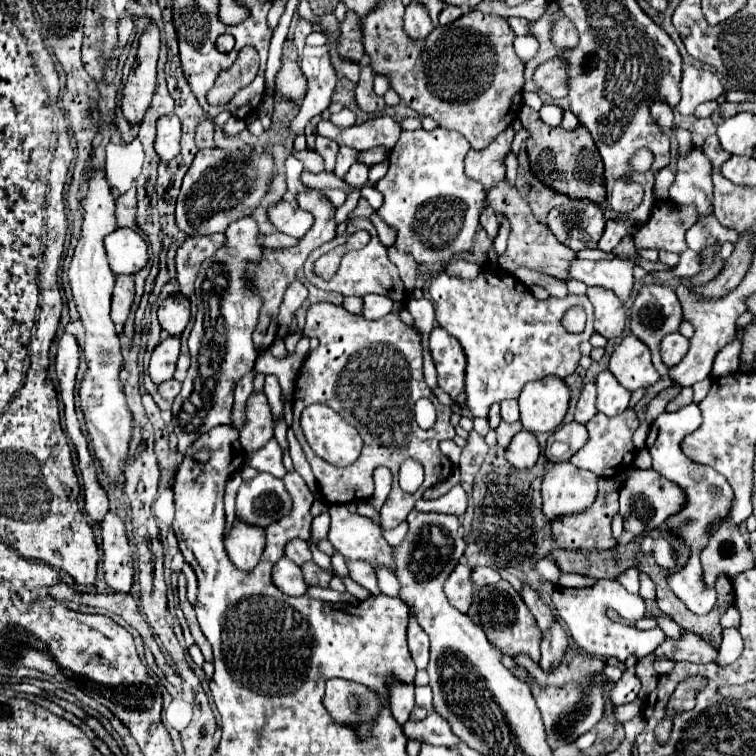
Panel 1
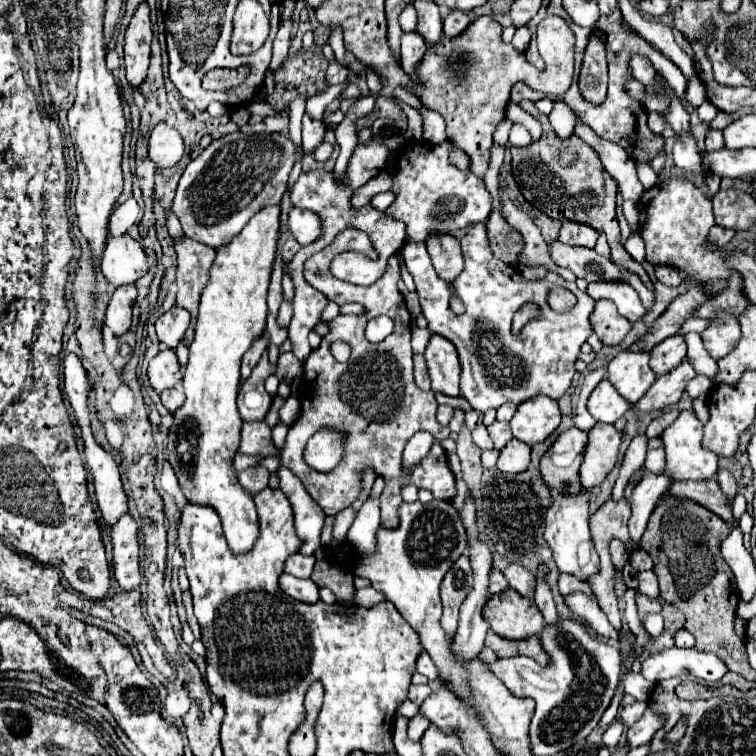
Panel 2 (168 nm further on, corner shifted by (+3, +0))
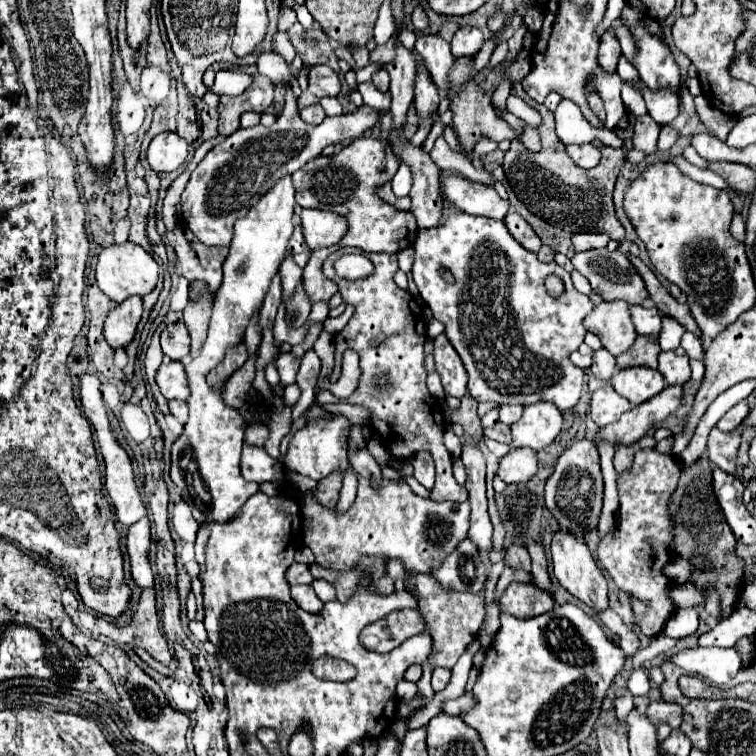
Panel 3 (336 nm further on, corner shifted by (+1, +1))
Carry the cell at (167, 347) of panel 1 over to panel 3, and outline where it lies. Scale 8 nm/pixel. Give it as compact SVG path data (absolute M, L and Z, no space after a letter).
M163 361L161 367L157 369L155 381L165 399L183 399L185 401L189 397L187 375L185 375L185 367L181 361Z

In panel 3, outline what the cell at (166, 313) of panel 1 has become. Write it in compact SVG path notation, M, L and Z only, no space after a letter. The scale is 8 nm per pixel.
M181 319L175 323L169 323L161 331L161 347L165 357L173 361L179 361L189 353L189 331Z

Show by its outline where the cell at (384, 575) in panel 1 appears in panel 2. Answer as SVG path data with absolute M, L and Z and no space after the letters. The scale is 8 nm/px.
M367 500L357 512L357 518L347 534L347 540L363 552L373 552L375 532L379 528L379 522L381 522L379 520L379 500Z

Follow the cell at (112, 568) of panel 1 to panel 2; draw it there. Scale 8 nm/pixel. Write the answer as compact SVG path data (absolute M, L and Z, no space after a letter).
M125 514L111 528L113 542L113 576L123 590L135 590L141 584L139 568L139 540L137 540L137 522L131 514Z

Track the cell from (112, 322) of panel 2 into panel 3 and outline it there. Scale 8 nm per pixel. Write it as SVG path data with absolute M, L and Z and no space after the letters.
M139 295L127 297L125 301L117 303L115 309L109 311L103 325L103 333L113 349L125 347L133 339L137 323L141 319L141 311L143 311L143 303Z

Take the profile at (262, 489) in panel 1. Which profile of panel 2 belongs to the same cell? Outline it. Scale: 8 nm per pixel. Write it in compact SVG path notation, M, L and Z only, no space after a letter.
M251 466L251 468L245 468L243 472L239 472L239 482L241 482L243 488L247 488L251 494L257 494L259 490L267 488L269 476L271 476L271 472L269 472L267 468Z

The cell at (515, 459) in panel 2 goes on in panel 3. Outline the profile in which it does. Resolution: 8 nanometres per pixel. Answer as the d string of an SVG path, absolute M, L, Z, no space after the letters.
M511 449L501 461L497 475L505 483L523 483L537 473L537 455L533 449Z

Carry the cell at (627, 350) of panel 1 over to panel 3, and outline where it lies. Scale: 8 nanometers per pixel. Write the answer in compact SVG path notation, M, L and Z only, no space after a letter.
M629 367L617 371L611 379L611 385L621 397L629 399L631 405L639 405L657 395L665 387L665 379L657 369Z

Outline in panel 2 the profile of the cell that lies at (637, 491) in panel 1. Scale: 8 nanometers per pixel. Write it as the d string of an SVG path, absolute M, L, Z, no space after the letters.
M717 480L713 482L675 482L665 496L695 500L701 506L715 512L717 516L721 516L731 526L737 526L737 520L733 518L733 512L731 512L733 498L725 498L725 494L721 494L721 486Z

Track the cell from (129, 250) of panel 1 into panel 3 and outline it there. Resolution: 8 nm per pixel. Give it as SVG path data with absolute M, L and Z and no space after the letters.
M131 241L121 243L121 245L111 245L105 247L99 253L99 261L97 261L97 283L99 289L109 295L109 299L113 299L115 303L125 301L131 295L147 295L153 291L155 283L157 283L157 275L159 275L159 265L155 263L155 259L141 247L135 245Z

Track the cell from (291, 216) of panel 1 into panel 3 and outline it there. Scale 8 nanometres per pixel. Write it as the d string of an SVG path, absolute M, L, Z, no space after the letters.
M319 209L301 211L301 227L309 249L321 249L339 243L347 231L347 221L343 215Z

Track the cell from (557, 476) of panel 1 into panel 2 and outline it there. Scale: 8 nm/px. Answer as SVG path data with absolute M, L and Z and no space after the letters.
M559 494L545 516L545 540L553 552L553 560L563 574L571 574L581 582L599 572L599 556L589 532L589 494Z

